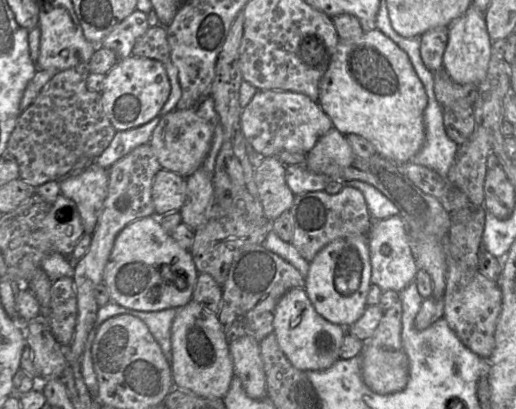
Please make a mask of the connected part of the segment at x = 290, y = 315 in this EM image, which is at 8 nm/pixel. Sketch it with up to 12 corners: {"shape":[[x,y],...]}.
{"shape":[[302,288],[274,309],[289,362],[321,371],[338,359],[346,328],[320,316]]}

